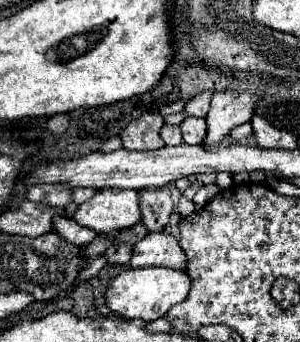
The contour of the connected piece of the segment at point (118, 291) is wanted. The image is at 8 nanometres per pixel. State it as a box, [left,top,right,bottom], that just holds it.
[106,267,190,321]

